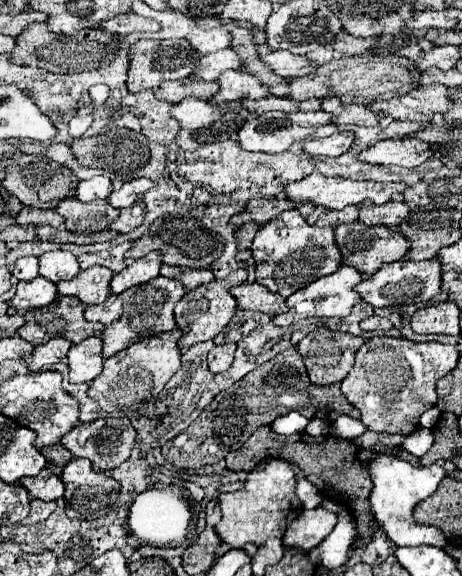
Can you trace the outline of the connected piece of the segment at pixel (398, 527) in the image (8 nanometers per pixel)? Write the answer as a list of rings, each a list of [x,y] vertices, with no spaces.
[[[374,455],[372,459],[364,461],[368,465],[368,473],[372,477],[372,493],[370,493],[370,513],[372,521],[378,523],[376,529],[386,533],[386,537],[396,547],[416,547],[416,545],[434,545],[444,547],[446,537],[438,527],[432,525],[420,525],[414,521],[414,507],[430,497],[440,481],[446,477],[446,471],[440,465],[430,467],[414,467],[394,455]]]

